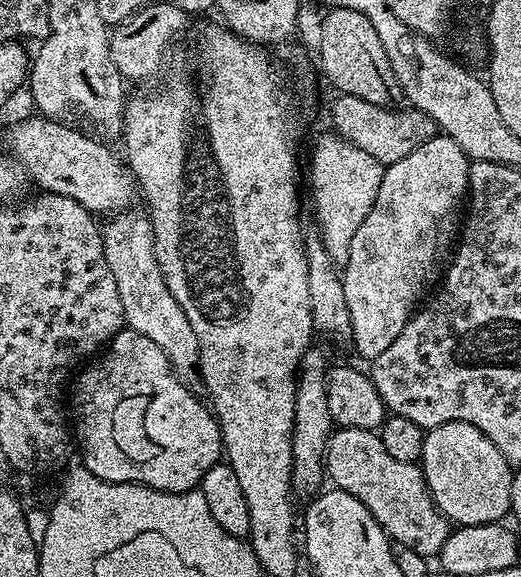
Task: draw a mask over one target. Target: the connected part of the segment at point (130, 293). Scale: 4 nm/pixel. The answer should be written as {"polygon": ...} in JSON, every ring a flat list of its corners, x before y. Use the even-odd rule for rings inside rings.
{"polygon":[[136,210,117,212,109,215,107,220,108,225,105,223,102,228,102,250,106,254,106,266,110,266,114,282,118,282,118,298,122,298,125,325,142,334,142,338,150,338,150,342,166,354,172,371,187,388,199,389,202,377,198,371,198,334,194,334,194,326,186,322,182,306,178,306,174,294,170,294,170,286,166,286,166,278,162,278,154,250,152,221,147,215,140,213,139,216]]}

